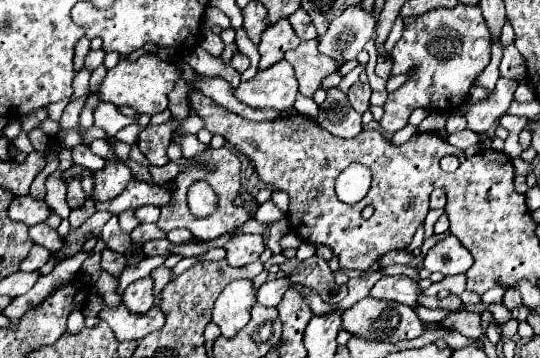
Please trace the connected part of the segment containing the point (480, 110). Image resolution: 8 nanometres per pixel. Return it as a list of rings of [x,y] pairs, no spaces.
[[[500,77],[490,99],[475,104],[467,103],[466,106],[464,104],[457,109],[457,113],[468,119],[470,130],[477,134],[483,134],[494,125],[494,121],[500,115],[506,113],[510,101],[512,101],[514,89],[516,89],[514,81]]]

